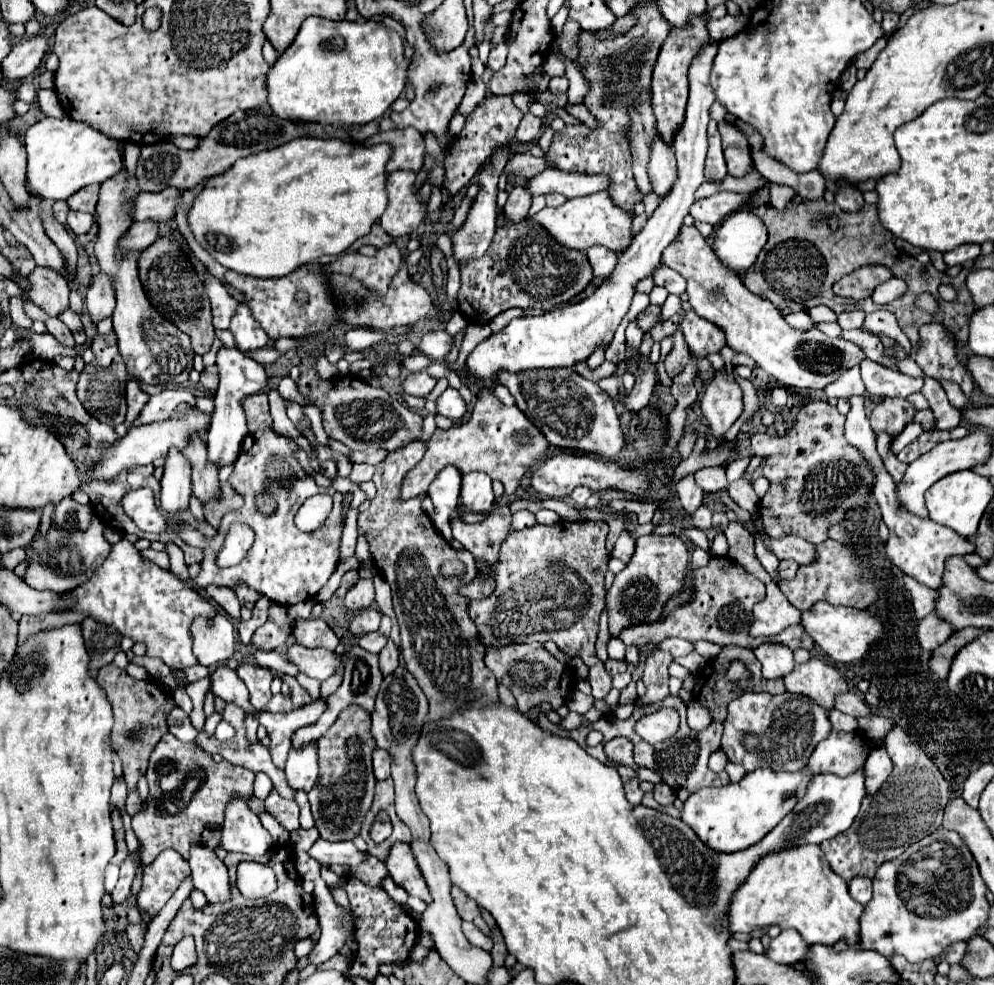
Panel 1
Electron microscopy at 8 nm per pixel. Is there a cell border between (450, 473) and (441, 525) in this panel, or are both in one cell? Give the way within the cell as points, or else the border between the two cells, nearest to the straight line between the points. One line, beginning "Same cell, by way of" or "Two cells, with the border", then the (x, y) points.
Same cell, by way of (443, 512)

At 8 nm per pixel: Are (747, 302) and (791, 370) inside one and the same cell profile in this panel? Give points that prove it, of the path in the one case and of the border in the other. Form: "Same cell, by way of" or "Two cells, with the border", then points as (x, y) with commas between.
Same cell, by way of (763, 338)

